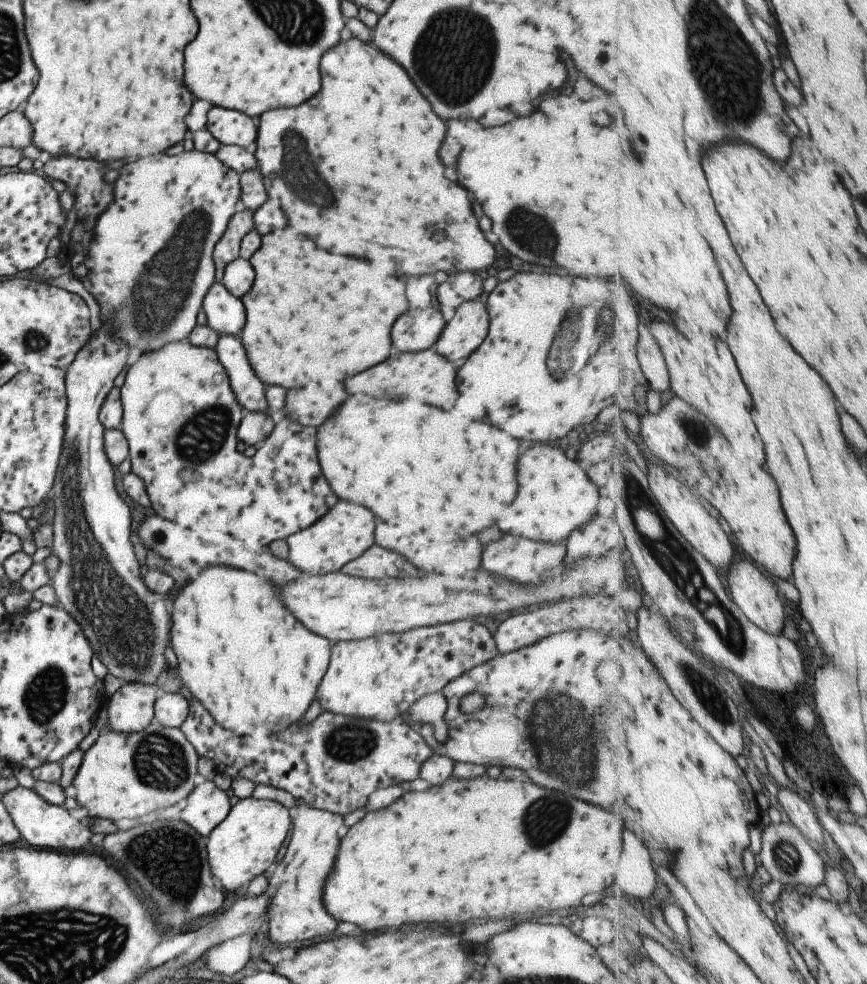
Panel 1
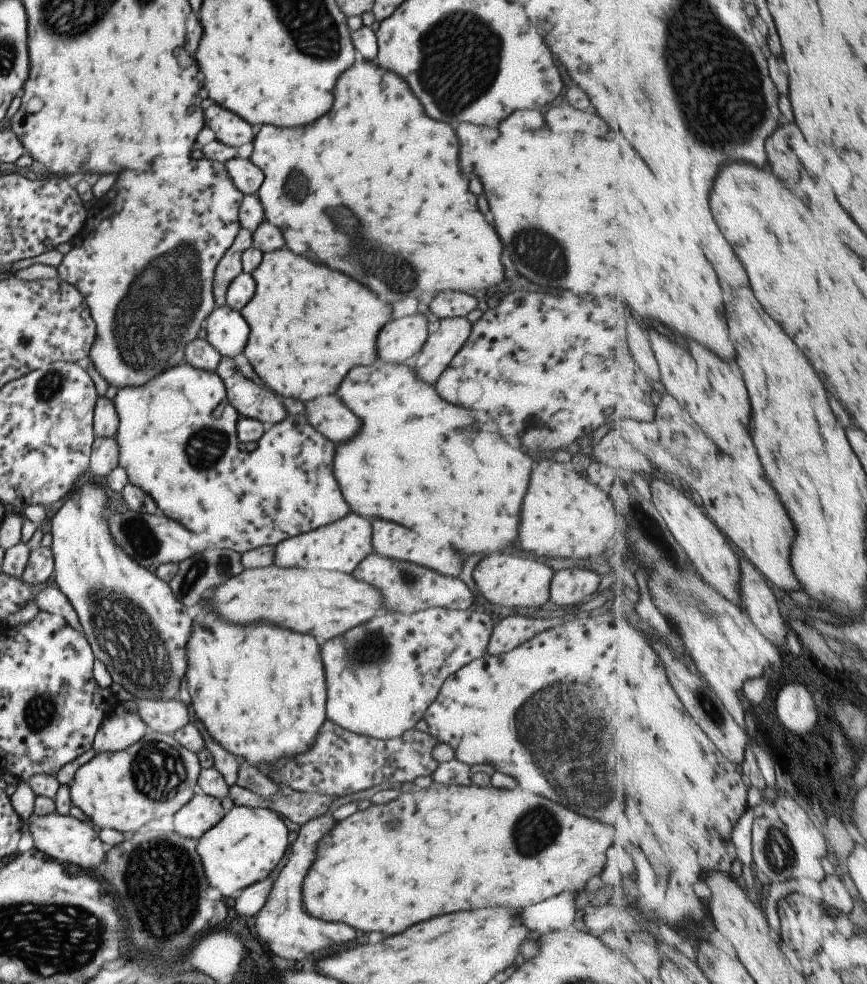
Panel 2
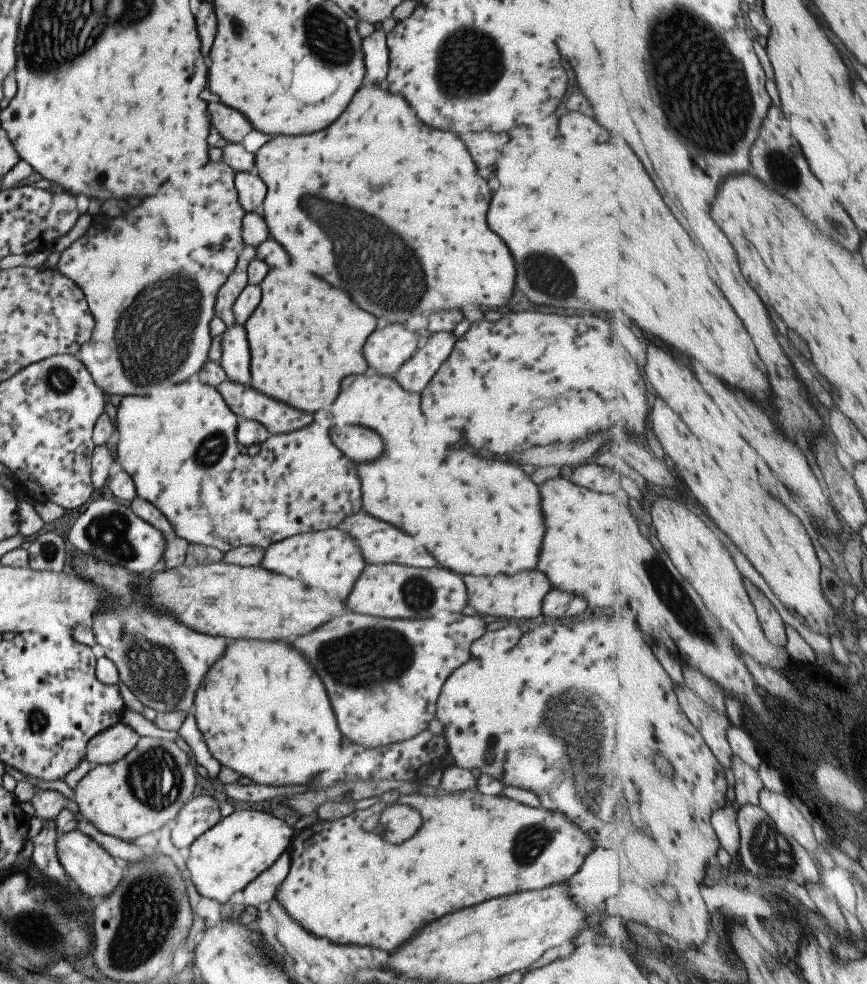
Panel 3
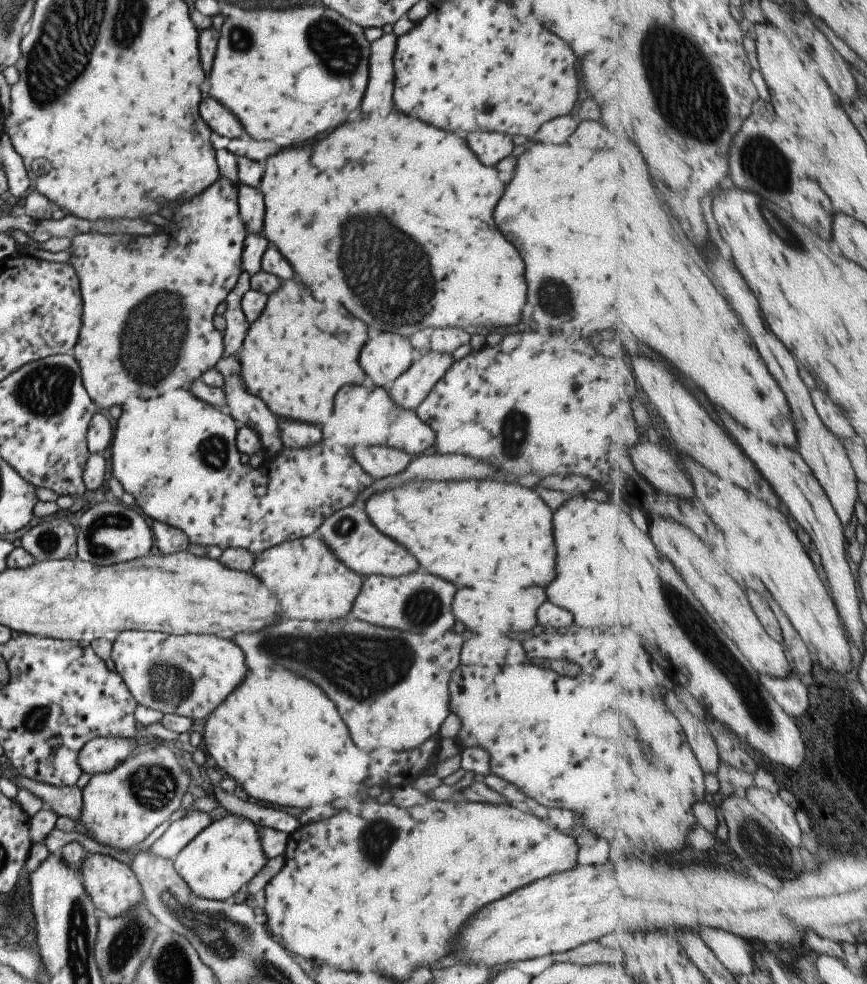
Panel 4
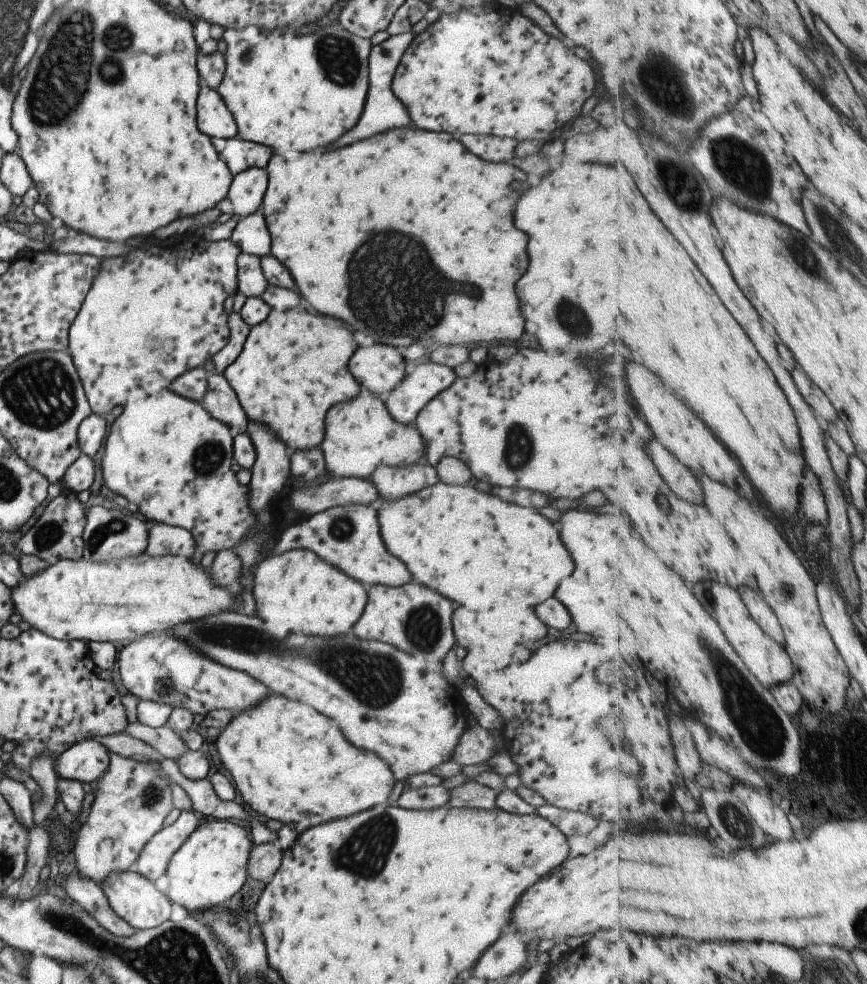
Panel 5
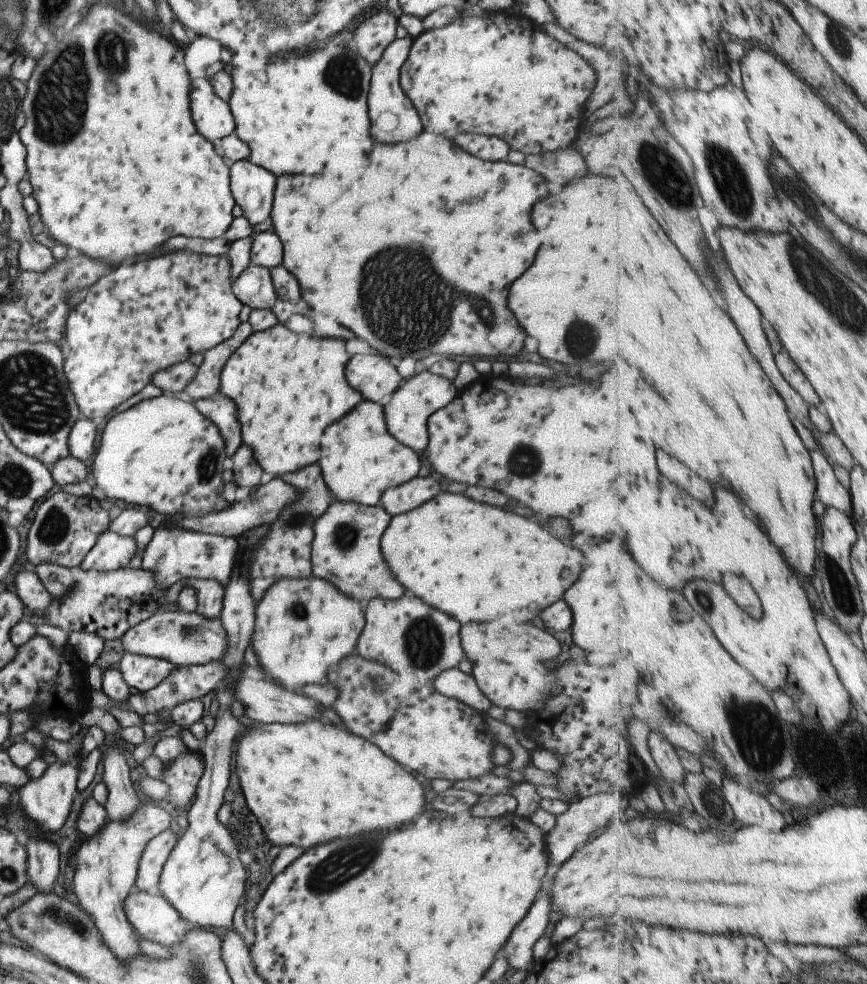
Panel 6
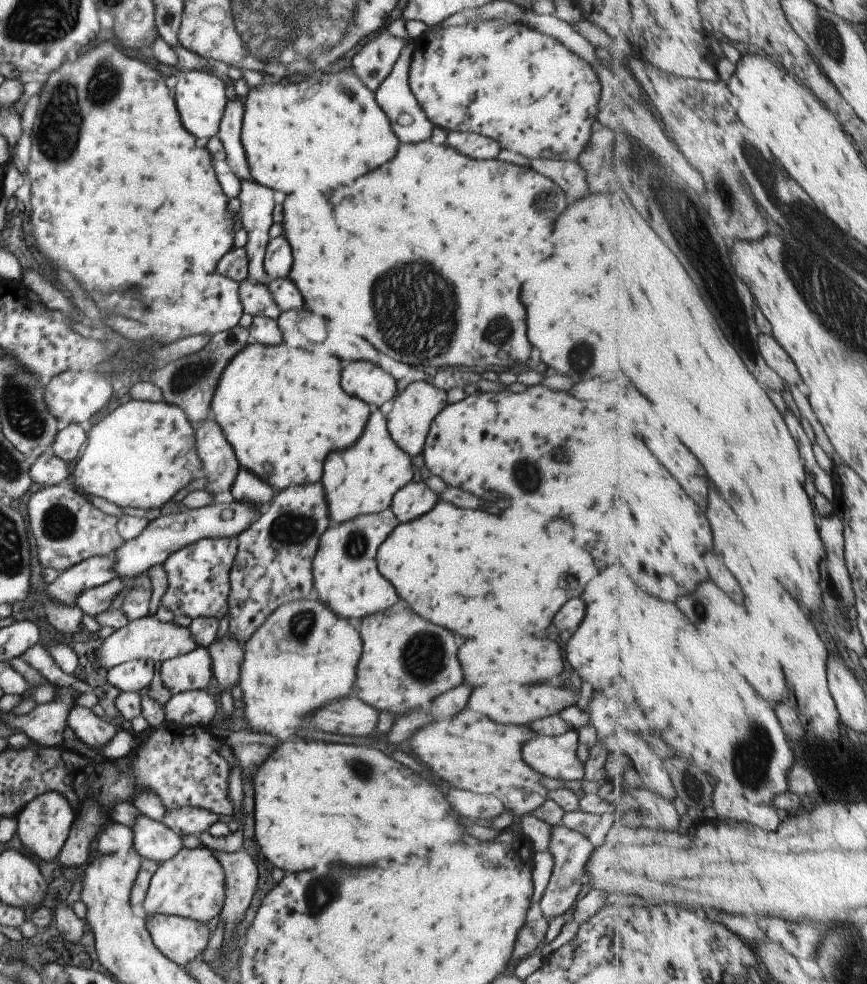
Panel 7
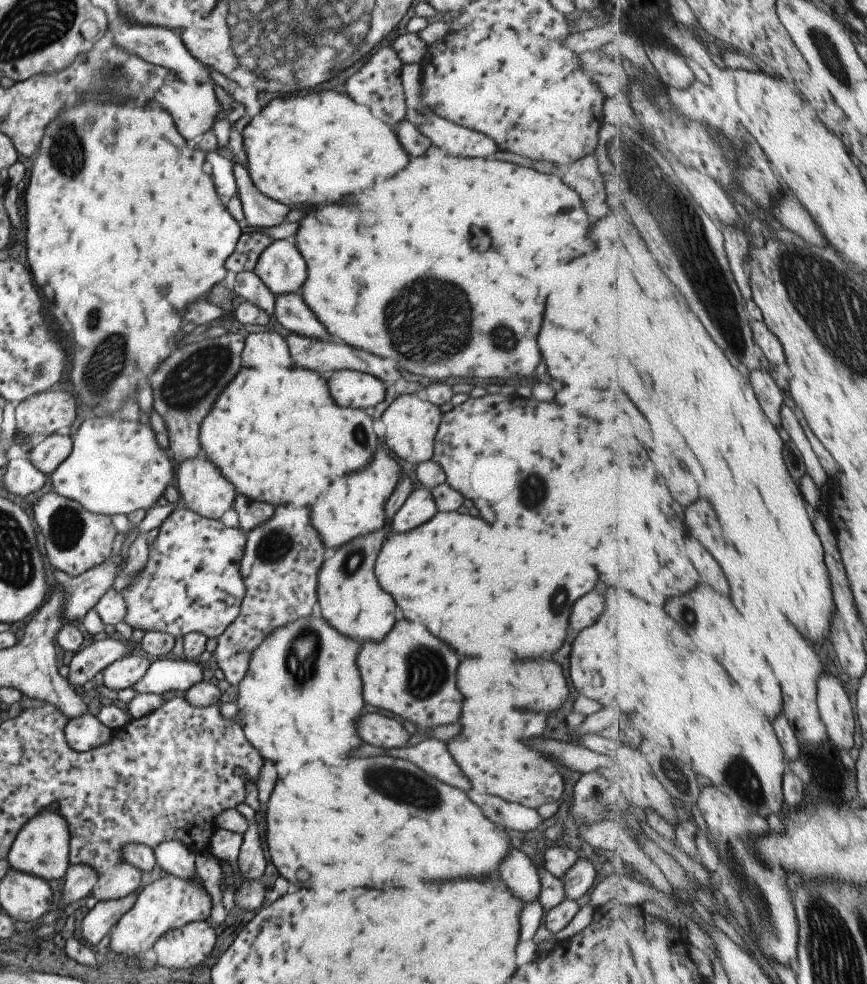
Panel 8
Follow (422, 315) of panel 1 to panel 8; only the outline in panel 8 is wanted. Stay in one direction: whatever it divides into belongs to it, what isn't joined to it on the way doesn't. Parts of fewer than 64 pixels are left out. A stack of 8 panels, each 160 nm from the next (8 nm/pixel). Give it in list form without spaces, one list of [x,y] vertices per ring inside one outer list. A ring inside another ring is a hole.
[[[337,369],[326,381],[331,398],[342,407],[364,410],[379,404],[385,396],[382,382],[363,371]]]

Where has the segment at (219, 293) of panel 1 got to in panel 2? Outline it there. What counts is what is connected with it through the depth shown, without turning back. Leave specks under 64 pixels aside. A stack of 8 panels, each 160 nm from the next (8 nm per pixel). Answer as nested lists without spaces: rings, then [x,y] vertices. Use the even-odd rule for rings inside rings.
[[[214,305],[205,317],[203,329],[206,341],[215,347],[220,356],[231,358],[242,352],[250,331],[241,313],[227,305]]]

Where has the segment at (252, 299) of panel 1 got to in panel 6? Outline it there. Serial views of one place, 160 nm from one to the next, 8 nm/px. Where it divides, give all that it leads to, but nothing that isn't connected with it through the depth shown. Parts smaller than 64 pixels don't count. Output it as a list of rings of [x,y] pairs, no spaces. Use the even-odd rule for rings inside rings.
[[[274,324],[263,332],[253,332],[227,359],[220,372],[218,390],[237,406],[240,439],[252,450],[254,459],[260,467],[263,466],[262,470],[265,472],[283,474],[315,462],[319,456],[317,448],[323,428],[341,418],[345,412],[351,410],[351,406],[363,399],[359,392],[349,388],[349,384],[345,382],[343,368],[349,356],[343,346],[345,342],[339,338],[313,338],[307,334],[295,334],[282,324]],[[317,340],[327,340],[329,346],[319,346]],[[299,386],[303,386],[303,404],[299,404]]]

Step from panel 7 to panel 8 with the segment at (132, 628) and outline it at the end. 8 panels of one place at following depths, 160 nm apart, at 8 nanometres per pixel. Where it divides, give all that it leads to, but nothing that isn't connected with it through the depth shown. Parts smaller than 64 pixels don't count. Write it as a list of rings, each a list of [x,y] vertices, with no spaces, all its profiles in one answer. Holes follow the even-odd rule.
[[[119,635],[95,638],[89,645],[75,651],[69,660],[67,682],[71,687],[82,687],[83,683],[90,682],[97,672],[102,672],[123,655],[129,655],[130,642],[131,639],[126,640]]]

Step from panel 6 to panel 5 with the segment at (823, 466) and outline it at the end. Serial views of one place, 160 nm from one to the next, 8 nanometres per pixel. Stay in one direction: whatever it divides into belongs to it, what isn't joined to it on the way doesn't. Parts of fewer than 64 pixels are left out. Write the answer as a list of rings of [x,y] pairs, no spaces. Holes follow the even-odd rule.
[[[809,470],[805,472],[805,480],[803,480],[803,486],[799,490],[799,500],[801,500],[803,514],[811,524],[827,526],[829,512],[827,512],[825,494],[823,494],[823,488],[821,488],[817,476]]]

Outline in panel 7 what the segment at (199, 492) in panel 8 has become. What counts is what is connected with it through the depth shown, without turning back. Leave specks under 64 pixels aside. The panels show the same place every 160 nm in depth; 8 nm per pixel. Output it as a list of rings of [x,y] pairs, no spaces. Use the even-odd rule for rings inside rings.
[[[210,417],[199,421],[194,427],[194,445],[202,464],[199,475],[209,480],[203,490],[215,494],[230,490],[240,464],[223,431]]]

